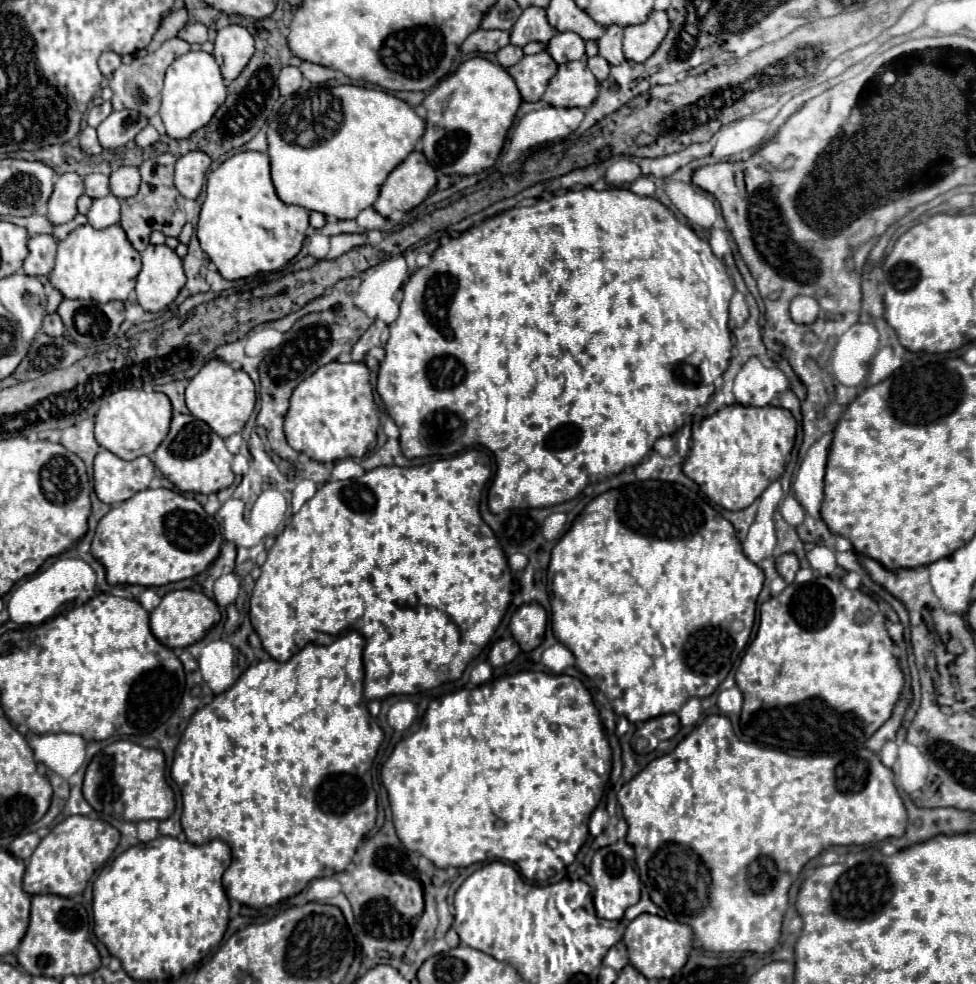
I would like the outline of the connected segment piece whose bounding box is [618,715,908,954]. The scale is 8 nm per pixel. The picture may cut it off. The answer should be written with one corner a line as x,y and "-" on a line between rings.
708,715
704,723
694,727
692,733
684,741
680,741
672,753
666,753
654,759
644,771
640,771
632,781
628,781
618,791
618,803
628,823
626,841
636,851
636,865
638,865
640,881
646,885
650,899
666,913
666,919
690,925
696,939
700,941
704,949
702,953
705,954
728,953
728,951
752,951
752,953
772,951
780,939
782,917
788,907
788,889
810,859
814,859
816,855
820,855
824,849
832,845
866,845
866,843
884,841
888,837
902,837
906,829
906,819
908,819
902,797
898,795
898,789
894,785
892,771
884,767
880,757
872,753
870,749
860,749
858,757
846,757
846,759
836,757
836,755
834,757
828,757
828,755
826,757
792,757
784,751
766,749
756,743
740,741
734,735
730,719
726,715

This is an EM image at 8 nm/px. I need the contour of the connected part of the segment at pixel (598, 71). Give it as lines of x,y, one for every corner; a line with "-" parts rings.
600,55
590,57
590,59
588,59
588,67
590,67
590,71
594,73
594,77
596,77
600,83
602,83
602,81
608,77
610,65
608,65
608,61
606,61
606,59
602,59

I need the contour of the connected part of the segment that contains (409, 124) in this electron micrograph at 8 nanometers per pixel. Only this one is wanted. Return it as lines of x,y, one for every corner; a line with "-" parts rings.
318,85
306,93
290,97
268,125
268,155
276,195
288,205
300,205
336,219
356,219
356,215
374,205
388,173
418,147
424,133
424,119
414,109
382,91
354,85
326,87

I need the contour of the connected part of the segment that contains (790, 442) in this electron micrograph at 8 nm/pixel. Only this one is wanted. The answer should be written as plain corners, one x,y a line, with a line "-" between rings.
728,405
720,411
716,411
710,417
704,417
700,425
694,425
692,429
692,449
688,459
684,461
684,475
690,477
700,485
700,489
720,507
730,511
740,511
744,507
750,507
762,491
776,481
784,473
786,455
794,447
796,437
796,419
788,409
782,407
744,407
744,405

